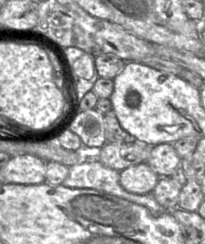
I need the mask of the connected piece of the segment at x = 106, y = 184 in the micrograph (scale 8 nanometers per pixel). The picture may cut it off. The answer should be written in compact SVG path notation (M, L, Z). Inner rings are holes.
M86 155L79 164L69 168L69 174L62 185L68 188L93 189L111 194L144 206L154 215L169 212L156 202L152 193L136 195L125 191L119 183L119 173L104 166L95 157Z

